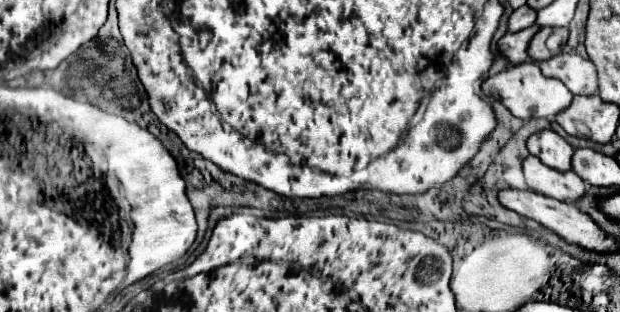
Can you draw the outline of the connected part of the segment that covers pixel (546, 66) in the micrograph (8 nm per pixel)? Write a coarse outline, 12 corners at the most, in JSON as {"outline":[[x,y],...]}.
{"outline":[[577,54],[541,62],[575,96],[597,94],[597,70]]}

